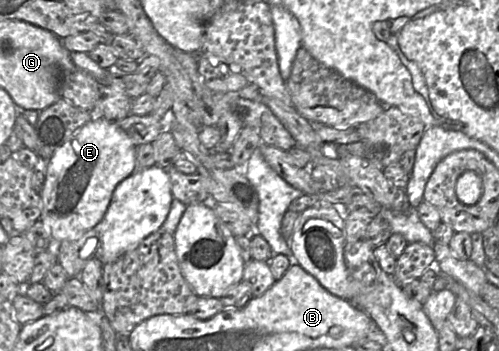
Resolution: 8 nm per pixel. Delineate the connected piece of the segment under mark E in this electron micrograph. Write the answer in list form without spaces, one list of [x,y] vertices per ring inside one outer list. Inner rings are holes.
[[[94,116],[46,162],[40,219],[55,240],[75,240],[93,229],[109,207],[115,187],[136,171],[136,146],[117,124]]]

